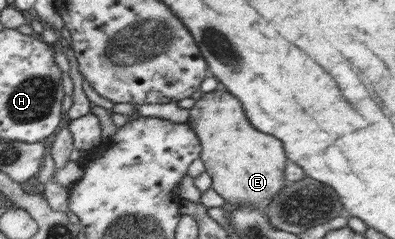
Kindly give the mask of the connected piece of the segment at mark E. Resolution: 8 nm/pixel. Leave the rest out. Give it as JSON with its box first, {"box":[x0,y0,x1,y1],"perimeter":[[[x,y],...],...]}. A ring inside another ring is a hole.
{"box":[186,90,288,208],"perimeter":[[[227,90],[203,93],[189,109],[189,115],[186,123],[199,138],[200,159],[212,178],[212,189],[227,203],[265,208],[286,182],[288,159],[281,141],[253,127],[241,103]]]}

